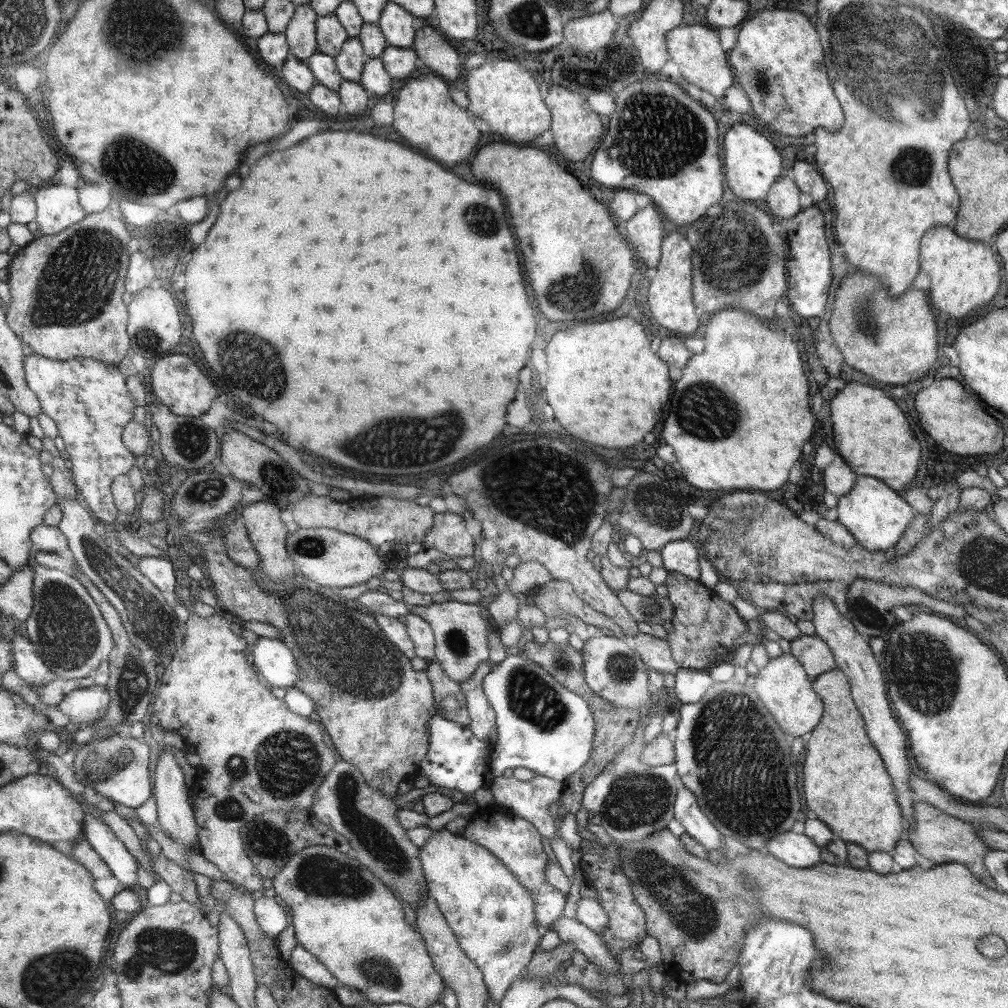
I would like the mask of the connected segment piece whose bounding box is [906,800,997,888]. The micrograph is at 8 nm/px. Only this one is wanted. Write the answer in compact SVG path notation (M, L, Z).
M923 800L914 803L914 820L916 823L912 823L910 828L906 829L906 835L915 845L917 852L932 860L936 865L947 862L963 864L985 885L996 888L997 882L993 880L993 874L989 872L985 864L986 853L991 850L990 846L978 836L978 829L974 827L974 824L950 816L949 813L942 812L941 809Z

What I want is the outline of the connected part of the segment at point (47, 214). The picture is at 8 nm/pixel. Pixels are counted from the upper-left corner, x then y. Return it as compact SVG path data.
M54 183L36 191L39 204L38 226L44 235L55 235L88 217L80 204L78 188Z

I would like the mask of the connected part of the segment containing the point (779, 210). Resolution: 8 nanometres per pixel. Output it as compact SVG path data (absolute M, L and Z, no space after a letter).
M785 176L770 188L770 194L764 199L768 204L768 210L780 218L790 219L802 210L800 204L800 192L791 176Z

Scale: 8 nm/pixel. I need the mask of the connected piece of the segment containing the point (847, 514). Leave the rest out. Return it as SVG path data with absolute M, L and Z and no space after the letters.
M858 476L856 484L846 496L840 496L836 505L837 521L852 533L857 542L869 550L888 550L896 547L914 520L913 507L904 502L893 488L878 478Z

